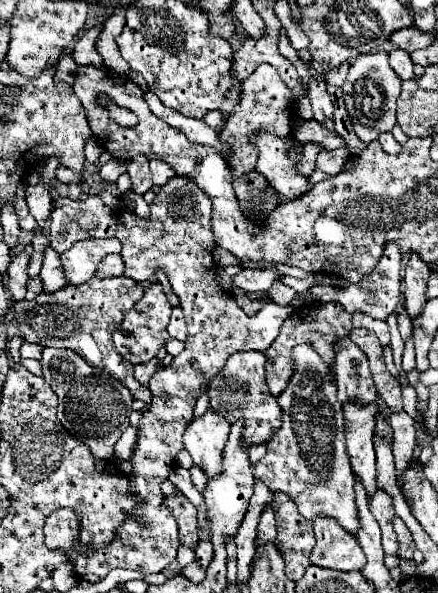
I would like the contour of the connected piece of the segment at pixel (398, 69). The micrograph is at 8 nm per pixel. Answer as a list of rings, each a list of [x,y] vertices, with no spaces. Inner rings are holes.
[[[391,49],[391,53],[389,53],[389,63],[391,63],[393,71],[395,71],[401,79],[413,79],[413,61],[409,59],[409,53],[407,53],[407,51]]]

